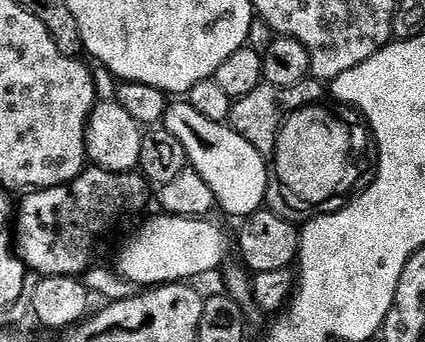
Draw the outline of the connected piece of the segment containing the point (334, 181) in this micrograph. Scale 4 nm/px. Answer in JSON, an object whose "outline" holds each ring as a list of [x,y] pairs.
{"outline":[[[304,106],[290,114],[281,126],[277,146],[271,151],[271,170],[276,181],[278,178],[293,197],[294,208],[306,210],[309,216],[337,211],[338,204],[344,203],[362,185],[361,169],[365,166],[366,131],[341,122],[320,106]]]}

